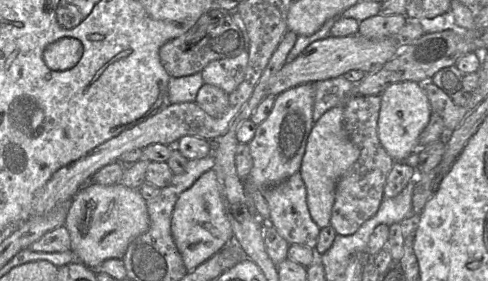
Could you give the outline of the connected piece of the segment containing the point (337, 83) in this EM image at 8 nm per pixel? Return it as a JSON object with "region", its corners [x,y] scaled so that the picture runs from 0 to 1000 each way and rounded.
{"region":[[[703,267],[689,278],[641,295],[645,331],[639,420],[641,438],[648,438],[658,420],[658,413],[674,388],[689,377],[705,377],[713,352],[717,352],[719,345],[732,345],[721,342],[723,310],[727,310],[727,302],[732,302],[732,292],[715,292],[703,274]]]}

